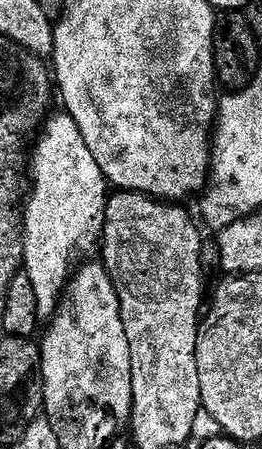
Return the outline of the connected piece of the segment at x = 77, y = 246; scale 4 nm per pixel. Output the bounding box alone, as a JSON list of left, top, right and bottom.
[22,112,108,320]

